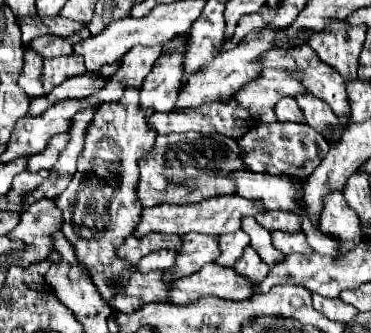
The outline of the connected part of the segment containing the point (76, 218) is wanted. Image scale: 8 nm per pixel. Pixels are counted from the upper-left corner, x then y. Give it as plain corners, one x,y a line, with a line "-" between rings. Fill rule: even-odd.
126,88
120,100
100,104
96,120
92,122
92,128
88,128
88,140
78,160
78,172
68,188
54,200
64,218
64,236
76,248
76,256
80,256
80,262
88,268
106,302
108,296
116,292
108,282
132,272
132,266
124,264
124,260
114,254
114,248
120,246
140,222
142,208
136,204
136,176
140,156
152,148
156,138
156,132
148,128
148,116
152,114
152,108
140,106
138,88

